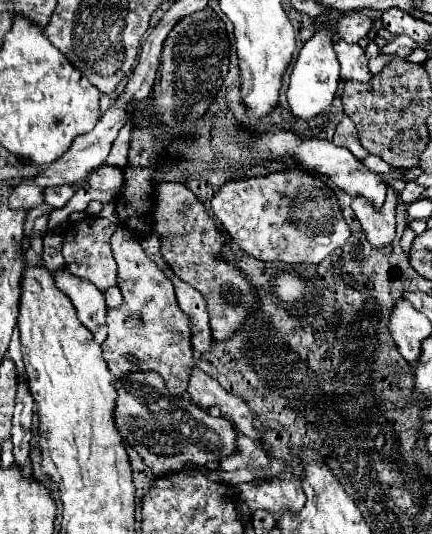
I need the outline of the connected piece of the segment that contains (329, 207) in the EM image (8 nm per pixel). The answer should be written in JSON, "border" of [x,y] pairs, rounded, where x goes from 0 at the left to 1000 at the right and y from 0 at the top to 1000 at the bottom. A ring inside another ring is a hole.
{"border":[[[704,316],[528,339],[491,373],[491,395],[542,455],[602,489],[741,493],[810,444],[810,429],[759,346]]]}

